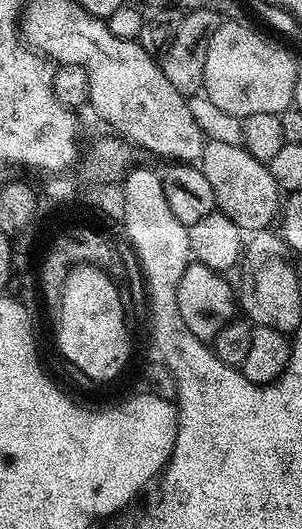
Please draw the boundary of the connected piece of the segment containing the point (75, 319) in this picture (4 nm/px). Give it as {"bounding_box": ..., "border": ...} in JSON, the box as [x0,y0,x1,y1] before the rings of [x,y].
{"bounding_box":[57,267,131,383],"border":[[[75,267],[57,300],[59,306],[59,351],[87,379],[107,383],[127,367],[131,339],[123,316],[123,299],[108,272],[99,267]]]}

